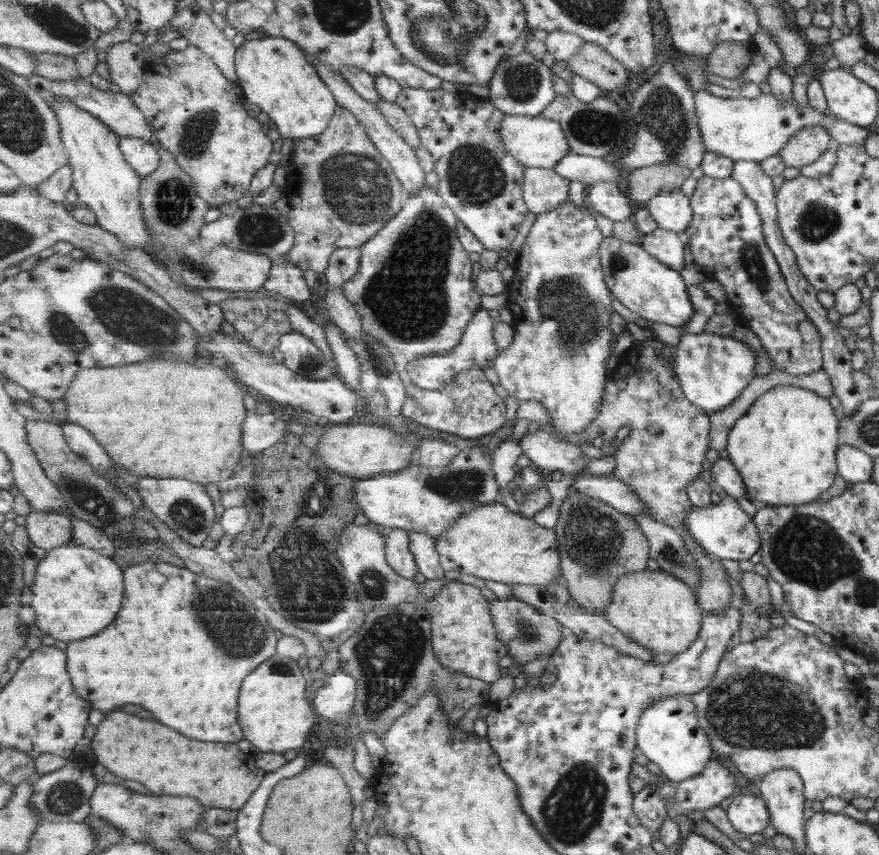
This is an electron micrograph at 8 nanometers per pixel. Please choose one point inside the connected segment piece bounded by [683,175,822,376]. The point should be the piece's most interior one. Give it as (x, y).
(725, 238)

